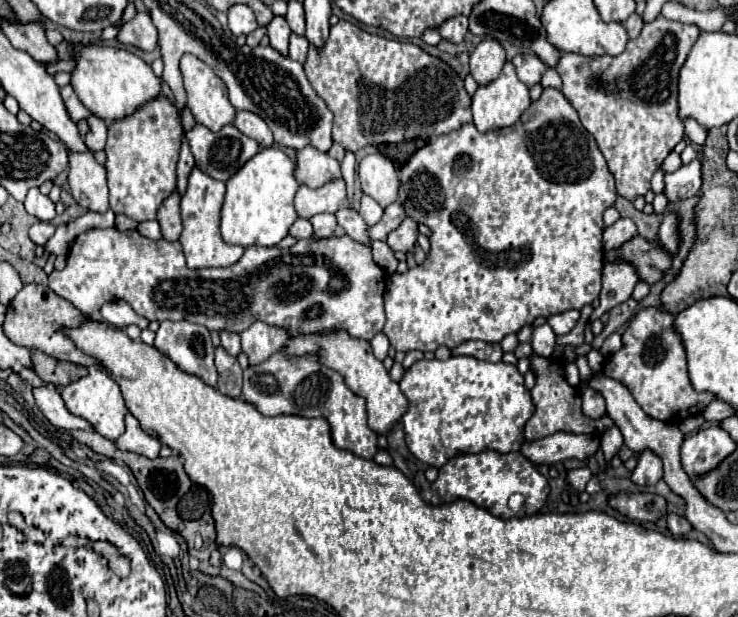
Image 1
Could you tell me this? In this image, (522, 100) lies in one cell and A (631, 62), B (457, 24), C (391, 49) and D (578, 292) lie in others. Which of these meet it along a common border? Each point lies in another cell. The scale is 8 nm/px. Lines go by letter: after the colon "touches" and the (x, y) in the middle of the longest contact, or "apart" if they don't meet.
A: apart
B: apart
C: touches (470, 109)
D: touches (500, 126)

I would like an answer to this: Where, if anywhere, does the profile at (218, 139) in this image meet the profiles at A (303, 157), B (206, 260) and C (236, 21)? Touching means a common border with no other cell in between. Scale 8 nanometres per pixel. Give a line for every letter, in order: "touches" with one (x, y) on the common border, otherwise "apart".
A: apart
B: touches (209, 174)
C: apart

